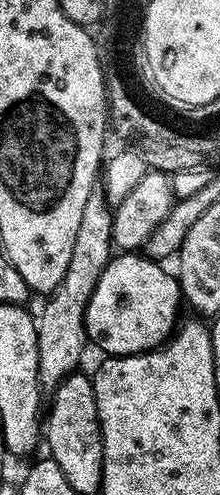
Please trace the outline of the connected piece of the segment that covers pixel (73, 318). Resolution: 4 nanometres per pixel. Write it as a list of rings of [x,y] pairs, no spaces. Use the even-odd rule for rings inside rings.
[[[94,189],[89,193],[89,201],[85,201],[85,209],[81,212],[81,225],[77,228],[77,237],[73,241],[73,254],[69,256],[69,266],[65,268],[65,277],[61,277],[61,285],[46,296],[47,304],[43,312],[38,312],[35,328],[37,329],[37,353],[39,354],[39,386],[44,392],[54,392],[55,388],[76,370],[79,358],[83,355],[83,346],[88,346],[87,326],[83,324],[87,312],[89,297],[97,287],[101,273],[113,258],[113,244],[111,241],[112,206],[107,201],[107,192]]]

